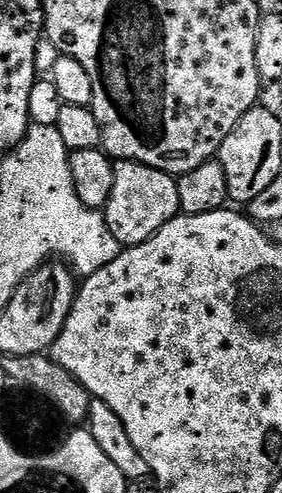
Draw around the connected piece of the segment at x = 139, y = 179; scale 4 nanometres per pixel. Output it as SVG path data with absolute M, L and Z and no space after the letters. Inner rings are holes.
M115 162L113 196L109 196L107 201L105 217L109 232L113 232L120 247L136 246L149 240L164 224L180 213L178 187L178 181L172 175L157 168L149 168L140 162Z

